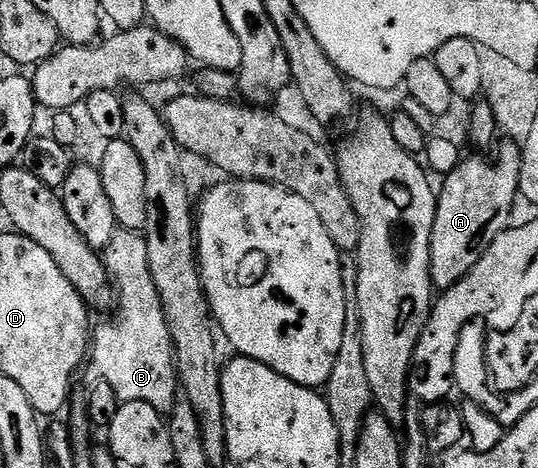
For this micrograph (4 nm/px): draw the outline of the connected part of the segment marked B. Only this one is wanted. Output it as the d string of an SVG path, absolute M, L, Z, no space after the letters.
M120 228L110 238L110 242L102 249L102 259L108 278L114 289L114 313L120 320L112 320L109 324L95 325L90 336L90 364L97 368L100 373L90 372L87 374L87 383L94 385L101 379L113 387L116 397L121 403L126 401L146 401L154 406L161 414L171 413L178 399L178 373L174 359L172 335L168 324L164 320L164 307L160 302L158 288L154 286L154 278L150 274L150 254L146 254L146 238L143 231L132 231Z

